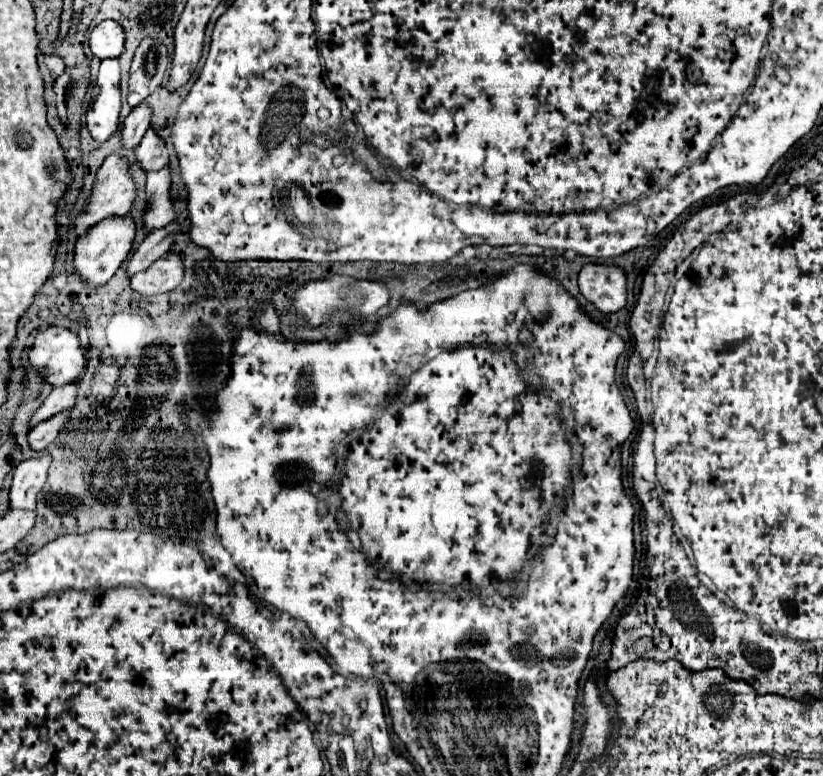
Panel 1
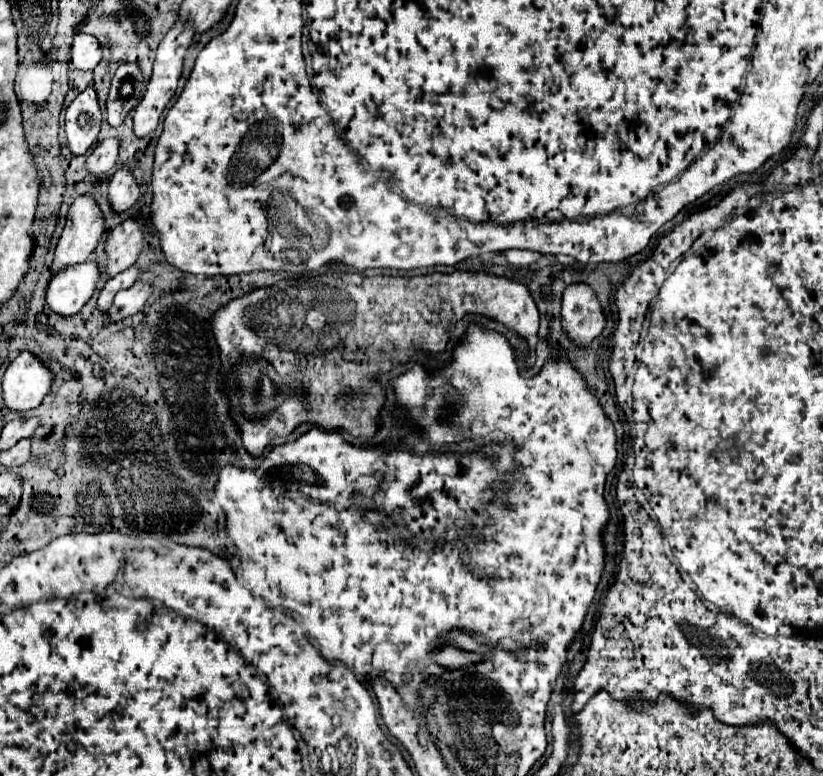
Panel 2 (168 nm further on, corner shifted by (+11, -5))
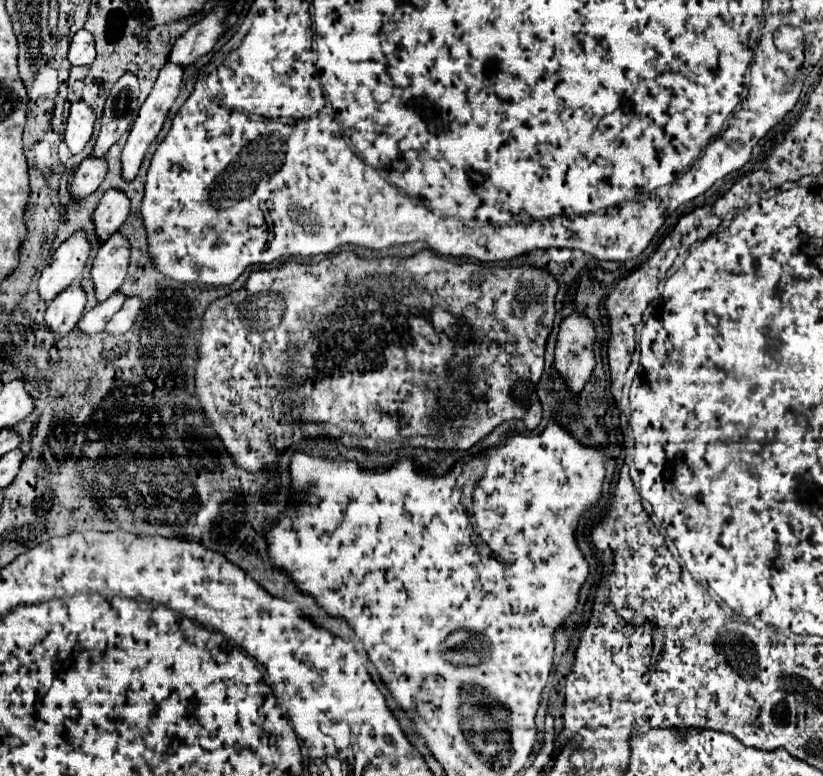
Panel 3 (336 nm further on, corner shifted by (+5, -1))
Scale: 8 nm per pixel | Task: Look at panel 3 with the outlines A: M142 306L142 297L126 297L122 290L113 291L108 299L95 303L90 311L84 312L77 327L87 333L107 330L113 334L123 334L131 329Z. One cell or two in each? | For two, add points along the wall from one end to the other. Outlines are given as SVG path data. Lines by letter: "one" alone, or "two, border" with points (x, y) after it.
A: two, border (127, 297), (107, 321), (105, 329)

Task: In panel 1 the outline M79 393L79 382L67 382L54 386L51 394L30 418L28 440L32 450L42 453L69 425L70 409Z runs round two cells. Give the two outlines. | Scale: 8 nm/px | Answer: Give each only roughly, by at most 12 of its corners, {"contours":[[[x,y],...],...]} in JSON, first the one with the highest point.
{"contours":[[[79,382],[54,386],[30,418],[30,427],[70,410]],[[70,410],[30,429],[32,450],[42,453],[69,425]]]}

